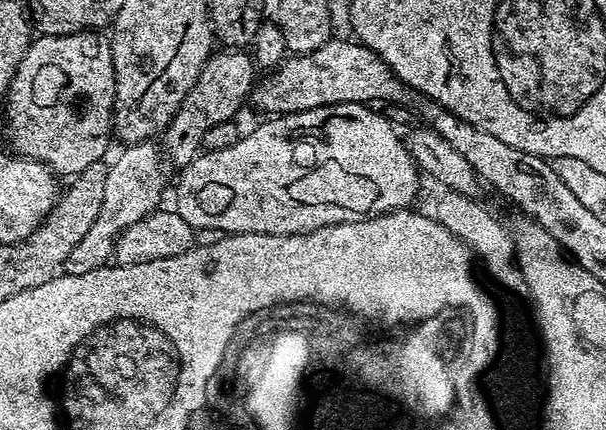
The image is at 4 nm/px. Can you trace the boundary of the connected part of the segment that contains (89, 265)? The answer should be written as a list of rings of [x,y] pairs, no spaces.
[[[151,142],[128,145],[117,160],[110,163],[97,219],[67,256],[62,267],[65,274],[83,275],[108,265],[116,251],[120,234],[162,205],[167,178],[161,158],[153,145]]]

